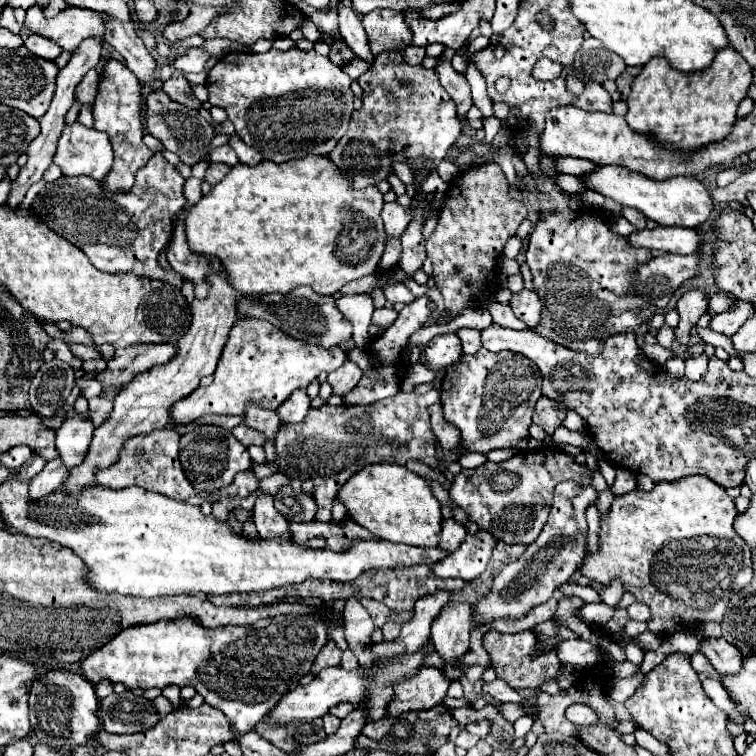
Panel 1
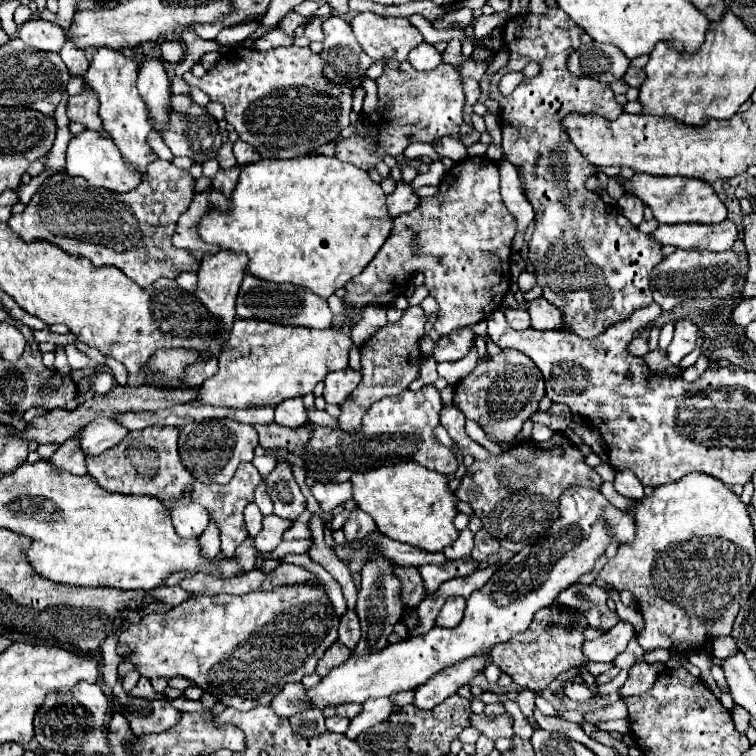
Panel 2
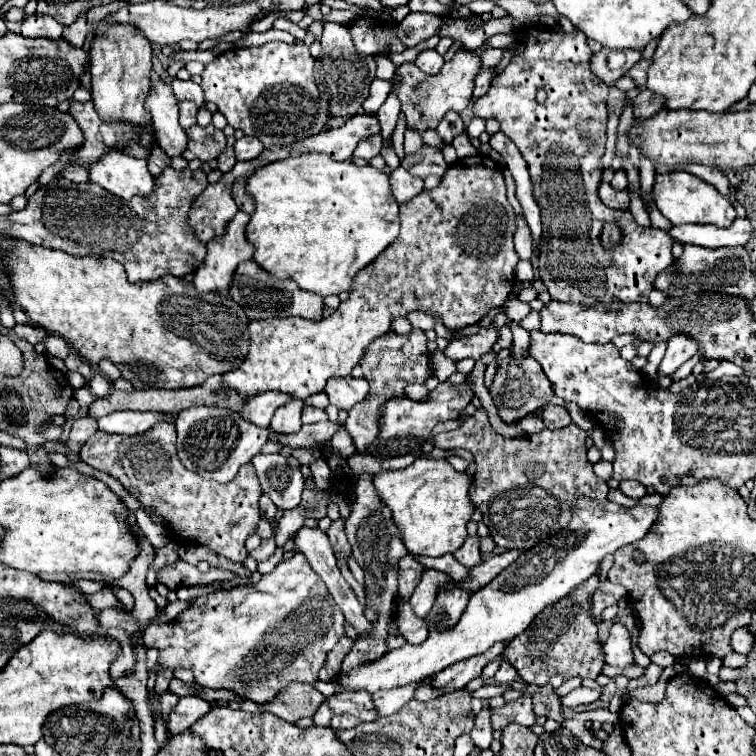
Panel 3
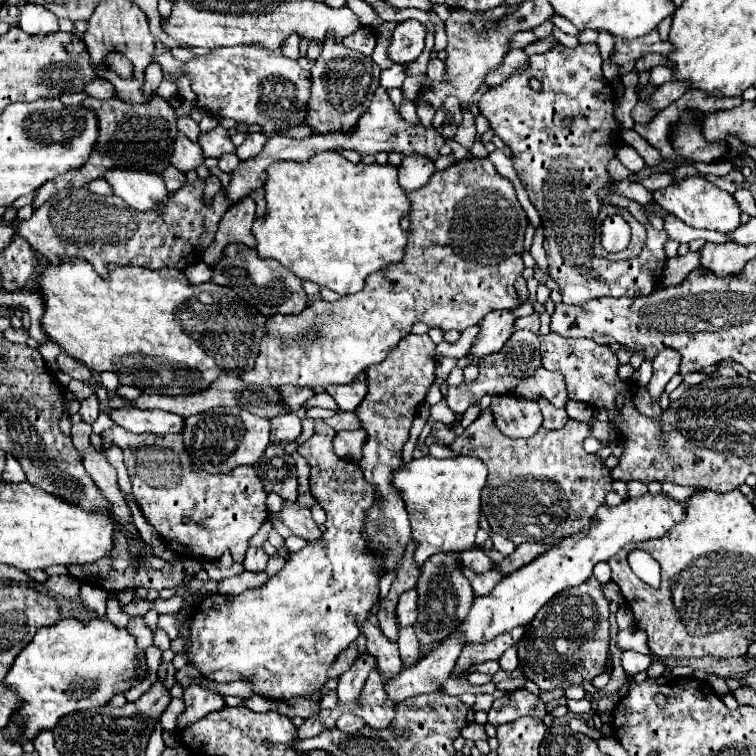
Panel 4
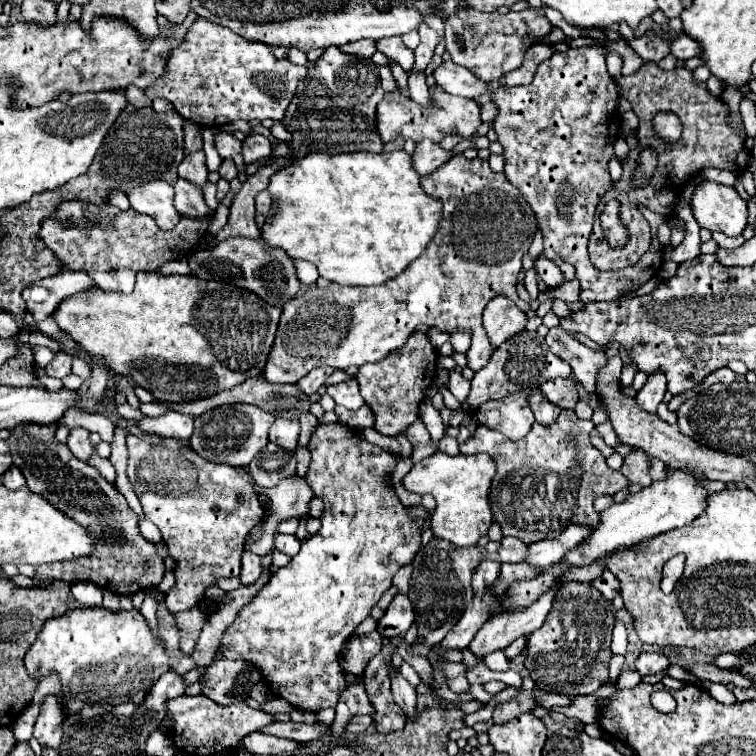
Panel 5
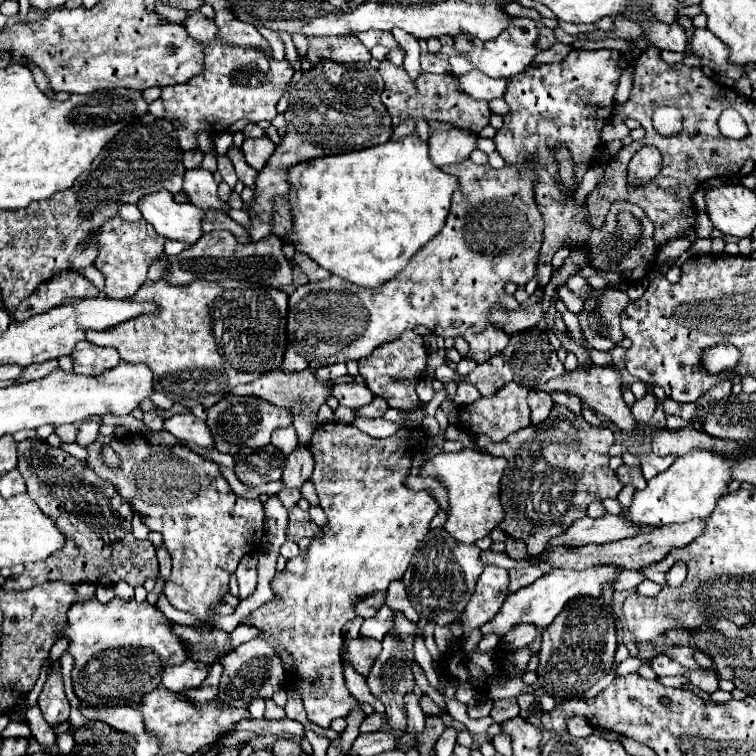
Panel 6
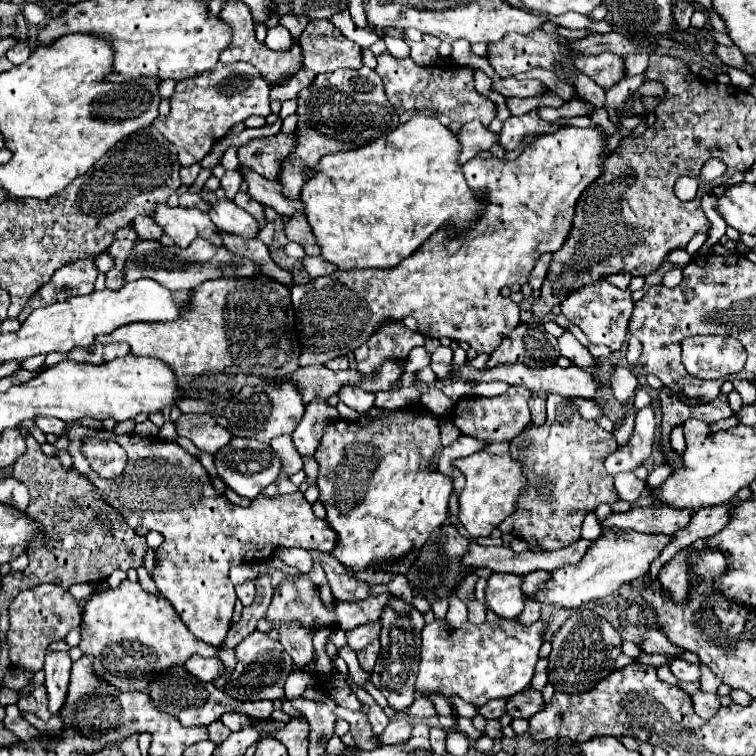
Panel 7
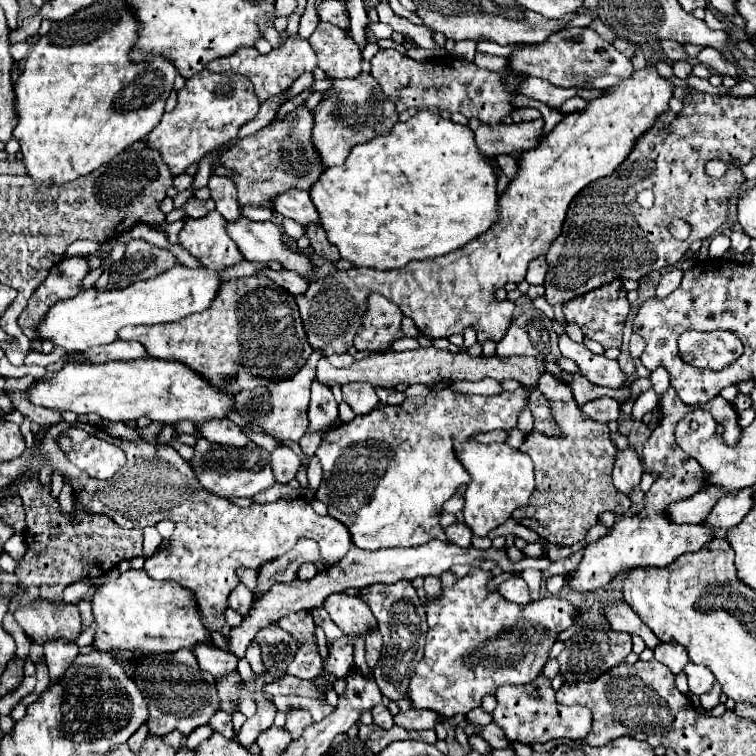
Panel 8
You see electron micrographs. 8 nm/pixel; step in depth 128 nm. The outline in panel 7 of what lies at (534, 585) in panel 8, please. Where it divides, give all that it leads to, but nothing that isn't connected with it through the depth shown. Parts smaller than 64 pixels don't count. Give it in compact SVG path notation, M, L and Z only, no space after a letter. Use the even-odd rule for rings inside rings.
M528 602L524 612L518 614L518 618L516 618L516 622L520 622L522 626L530 626L530 624L534 624L538 620L540 620L540 606L536 602Z

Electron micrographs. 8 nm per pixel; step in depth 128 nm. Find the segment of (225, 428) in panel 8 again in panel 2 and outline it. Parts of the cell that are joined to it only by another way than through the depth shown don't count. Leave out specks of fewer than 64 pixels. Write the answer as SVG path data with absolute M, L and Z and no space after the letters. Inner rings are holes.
M96 418L84 428L80 428L76 432L76 438L78 446L86 456L98 456L104 450L118 444L126 434L128 430L122 428L118 422L114 422L112 418Z

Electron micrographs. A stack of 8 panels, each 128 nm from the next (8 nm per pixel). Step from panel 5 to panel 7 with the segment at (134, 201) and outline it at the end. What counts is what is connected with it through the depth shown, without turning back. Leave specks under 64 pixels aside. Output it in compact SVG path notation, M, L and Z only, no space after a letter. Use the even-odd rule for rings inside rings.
M158 204L152 220L164 230L166 236L174 240L176 246L186 248L196 236L204 236L212 240L216 246L222 244L216 224L208 218L206 212L198 208L170 208L168 204Z

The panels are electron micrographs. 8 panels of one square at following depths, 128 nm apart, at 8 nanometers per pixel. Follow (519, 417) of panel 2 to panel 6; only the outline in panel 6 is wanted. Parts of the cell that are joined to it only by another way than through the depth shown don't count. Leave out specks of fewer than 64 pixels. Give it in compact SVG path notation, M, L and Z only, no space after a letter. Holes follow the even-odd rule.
M552 392L550 396L552 396L554 404L562 404L562 406L566 406L568 410L572 410L574 414L580 414L582 402L580 402L580 398L578 398L576 394L568 394L568 392Z

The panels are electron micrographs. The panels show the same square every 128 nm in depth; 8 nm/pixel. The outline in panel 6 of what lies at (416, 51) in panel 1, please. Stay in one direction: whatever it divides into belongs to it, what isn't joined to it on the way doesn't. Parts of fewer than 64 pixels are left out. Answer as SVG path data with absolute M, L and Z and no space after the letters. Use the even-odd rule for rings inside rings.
M470 70L466 74L454 74L452 76L458 80L460 84L460 92L466 92L468 96L476 98L476 100L492 100L492 98L502 98L508 82L506 80L496 80L496 78L488 78L484 72L480 70Z

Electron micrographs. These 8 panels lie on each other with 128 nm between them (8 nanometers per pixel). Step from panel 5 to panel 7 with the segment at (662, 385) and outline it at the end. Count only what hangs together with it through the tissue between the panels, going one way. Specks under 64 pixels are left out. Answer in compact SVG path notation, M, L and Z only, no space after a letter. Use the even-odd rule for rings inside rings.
M646 406L636 414L636 426L630 436L630 442L608 456L606 470L612 476L616 476L620 472L632 472L636 466L644 464L644 460L650 458L654 448L654 432L656 432L654 410L652 406Z

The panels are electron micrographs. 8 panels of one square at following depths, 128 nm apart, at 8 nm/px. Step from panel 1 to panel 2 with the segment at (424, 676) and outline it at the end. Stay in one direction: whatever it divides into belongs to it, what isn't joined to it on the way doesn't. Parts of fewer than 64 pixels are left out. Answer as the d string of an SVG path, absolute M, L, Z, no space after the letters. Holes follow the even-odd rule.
M472 656L470 660L462 660L462 664L452 664L450 668L442 668L438 676L432 676L422 684L422 688L414 690L414 706L422 710L430 710L448 696L456 694L456 690L470 682L474 674L478 674L484 666L484 656Z

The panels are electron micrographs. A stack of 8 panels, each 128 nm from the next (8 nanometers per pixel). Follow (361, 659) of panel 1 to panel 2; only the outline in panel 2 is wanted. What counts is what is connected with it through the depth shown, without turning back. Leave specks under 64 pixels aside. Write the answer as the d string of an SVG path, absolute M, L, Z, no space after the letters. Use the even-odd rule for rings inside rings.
M314 516L310 520L310 530L312 530L312 538L314 538L314 548L310 550L310 558L318 564L322 564L342 586L344 598L348 602L348 610L356 610L356 586L352 582L352 574L348 570L346 564L342 564L342 560L334 554L332 548L326 546L324 542L324 524L318 516Z

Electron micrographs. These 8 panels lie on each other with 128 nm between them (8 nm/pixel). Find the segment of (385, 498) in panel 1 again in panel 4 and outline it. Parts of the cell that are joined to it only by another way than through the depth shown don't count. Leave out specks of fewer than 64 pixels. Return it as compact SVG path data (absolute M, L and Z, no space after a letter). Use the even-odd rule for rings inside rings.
M422 456L408 464L402 464L394 476L392 486L398 490L406 504L412 538L418 544L414 550L414 560L424 564L426 558L442 552L462 552L474 546L474 536L478 532L480 520L480 490L486 484L488 468L482 460L472 456L456 458L434 458Z

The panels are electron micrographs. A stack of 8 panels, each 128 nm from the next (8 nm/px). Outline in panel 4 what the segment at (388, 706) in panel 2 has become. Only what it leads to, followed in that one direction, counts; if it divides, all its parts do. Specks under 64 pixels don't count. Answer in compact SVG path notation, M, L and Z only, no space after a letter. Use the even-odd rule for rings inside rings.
M450 636L430 656L398 674L394 680L386 682L386 696L390 696L394 704L400 704L410 696L440 692L440 684L450 676L456 658L462 652L462 646L464 642L460 638L456 640L456 636Z

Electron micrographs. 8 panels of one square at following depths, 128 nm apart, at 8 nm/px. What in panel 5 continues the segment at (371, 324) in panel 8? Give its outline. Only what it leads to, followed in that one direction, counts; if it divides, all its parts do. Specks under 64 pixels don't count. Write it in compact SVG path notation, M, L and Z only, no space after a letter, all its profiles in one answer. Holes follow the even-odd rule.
M414 332L406 346L392 352L384 360L376 364L364 364L356 376L360 384L360 394L364 402L374 412L374 430L396 438L398 434L404 434L408 426L418 418L418 406L426 398L424 390L434 382L436 378L436 352L430 344L428 336L424 332Z

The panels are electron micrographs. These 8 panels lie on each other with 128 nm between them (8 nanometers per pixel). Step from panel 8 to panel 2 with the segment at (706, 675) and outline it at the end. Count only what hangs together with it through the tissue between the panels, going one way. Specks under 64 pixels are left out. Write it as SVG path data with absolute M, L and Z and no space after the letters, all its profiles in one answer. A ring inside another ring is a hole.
M618 622L612 630L604 632L598 640L586 640L582 644L584 656L588 656L590 662L612 662L616 654L624 652L628 642L634 638L634 626L630 622Z

